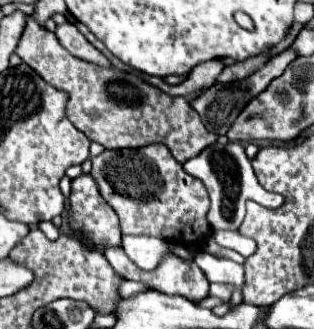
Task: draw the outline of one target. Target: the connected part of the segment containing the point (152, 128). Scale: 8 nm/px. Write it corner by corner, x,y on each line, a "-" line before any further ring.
28,18
16,54
48,84
70,94
66,104
68,120
92,142
98,142
104,148
142,148
162,142
170,148
172,156
184,164
218,140
218,134
206,130
200,116
186,98
154,92
150,84
136,78
134,74
122,72
118,68
100,68
72,56
60,46
52,32
36,24
32,18

